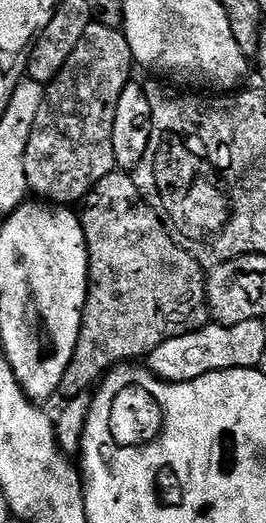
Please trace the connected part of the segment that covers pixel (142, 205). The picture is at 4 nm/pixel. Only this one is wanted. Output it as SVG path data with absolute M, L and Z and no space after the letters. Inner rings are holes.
M114 171L111 175L99 179L99 183L95 183L95 187L90 189L89 194L85 196L83 208L85 208L85 210L80 210L79 216L81 218L81 226L85 232L85 248L89 250L89 298L86 299L85 310L81 313L81 330L79 331L79 339L77 340L77 346L73 352L73 358L71 359L71 363L67 363L67 371L63 371L63 379L61 380L59 393L60 396L63 395L62 398L65 399L88 394L90 392L88 389L92 387L93 381L100 382L103 375L108 373L110 369L122 363L136 362L138 359L153 353L155 347L167 343L167 339L175 339L179 335L187 335L188 333L199 331L210 324L211 321L209 316L209 294L207 292L206 270L189 252L183 251L175 238L165 230L165 224L155 215L155 211L151 206L141 198L139 191L135 187L132 176L130 176L128 172Z

